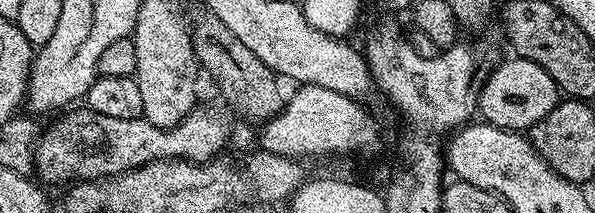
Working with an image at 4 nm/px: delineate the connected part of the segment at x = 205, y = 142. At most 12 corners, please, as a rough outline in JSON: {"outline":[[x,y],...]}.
{"outline":[[218,108],[175,128],[63,111],[34,146],[43,185],[154,160],[203,164],[230,136]]}

